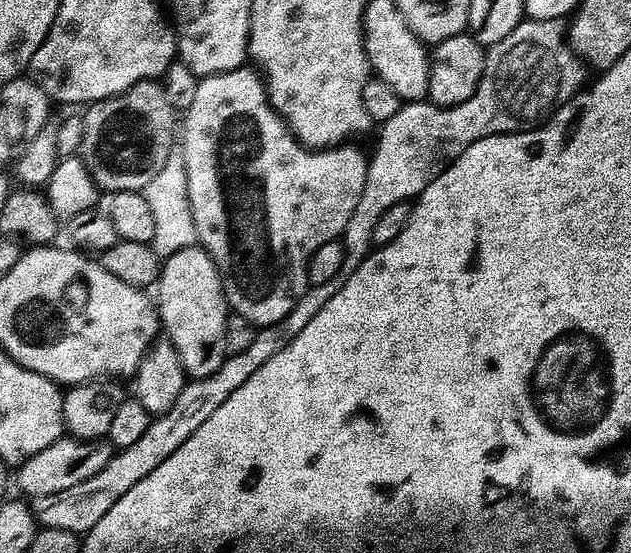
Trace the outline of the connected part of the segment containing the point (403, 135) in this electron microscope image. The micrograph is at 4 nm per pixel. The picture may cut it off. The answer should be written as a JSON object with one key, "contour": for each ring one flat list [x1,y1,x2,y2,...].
{"contour":[[525,18,518,26,514,26,514,30,510,30,510,34,506,34,506,38,502,38,502,42,487,45,484,54,484,77,478,82,478,90,474,90,474,94,466,102,453,108,440,108,431,102,401,103,398,114,394,114,394,118,390,118,385,124,379,125,380,137,376,140,376,149,370,152,366,186,362,186,362,198,358,198,358,206,354,206,354,214,350,214,350,222,346,222,342,237,344,261,340,275,330,278,330,282,311,285,302,294,294,310,286,314,286,318,263,325,250,346,241,353,225,355,222,366,218,366,214,374,197,380,189,379,182,394,178,394,174,401,174,406,170,406,170,410,160,416,149,419,150,422,141,430,140,437,130,441,121,452,119,449,112,455,110,462,106,462,106,466,102,466,102,470,98,470,94,478,86,478,86,482,78,482,78,486,70,486,70,490,62,490,59,494,35,497,30,507,37,525,40,528,61,528,77,534,87,534,96,525,98,518,102,518,102,514,106,514,106,510,110,510,110,506,114,506,114,502,118,502,118,498,122,498,122,494,130,490,130,486,142,482,142,478,146,478,150,470,162,466,162,462,166,462,166,458,170,458,170,454,174,454,174,450,178,450,178,446,182,446,182,442,186,442,186,438,190,438,190,434,194,434,194,430,198,430,198,426,202,426,202,422,206,422,206,418,210,418,210,414,214,414,214,410,218,410,218,406,222,406,222,402,226,402,226,398,230,398,230,394,234,394,234,390,238,390,238,386,246,382,246,378,256,373,265,362,270,362,270,358,274,358,278,350,286,350,286,346,290,346,290,342,298,338,298,330,303,330,310,323,310,318,314,318,314,314,318,314,318,310,322,310,322,306,326,306,326,302,330,302,330,298,338,294,345,278,373,251,372,231,384,211,390,210,390,206,395,204,415,201,420,192,426,190,426,186,430,186,430,182,434,182,434,178,438,178,438,174,442,174,442,170,446,170,449,164,474,142,487,136,505,136,507,132,527,132,529,128,543,124,560,107,562,101,572,99,581,91,585,83,584,72,586,73,586,65,579,56,572,53,565,25,561,21]]}

